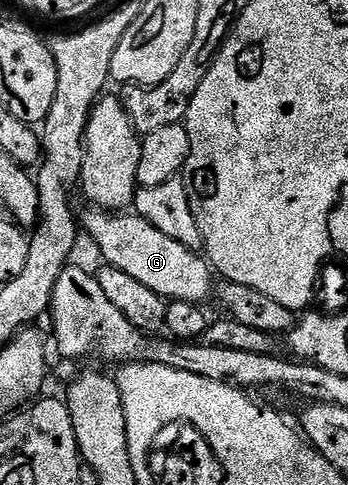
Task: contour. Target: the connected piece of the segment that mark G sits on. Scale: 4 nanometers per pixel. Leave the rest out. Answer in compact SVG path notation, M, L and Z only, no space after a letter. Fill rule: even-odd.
M87 210L91 212L82 213L81 228L84 233L91 235L93 243L99 247L99 252L104 256L106 267L121 270L121 274L129 274L133 278L137 278L137 282L149 286L149 290L153 290L153 294L162 296L168 302L183 300L186 304L202 305L203 300L212 299L213 284L211 288L212 269L209 267L208 261L196 249L181 246L181 242L173 242L173 238L169 238L169 234L165 234L161 230L157 230L147 221L146 215L127 216L131 214L112 214L106 210Z

